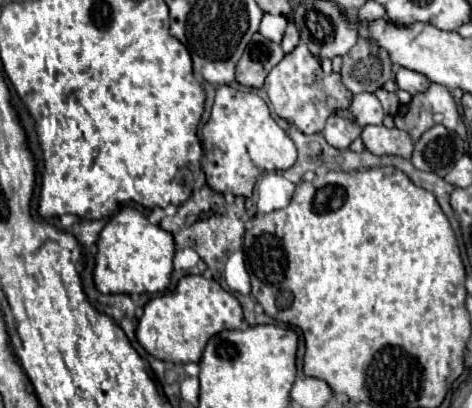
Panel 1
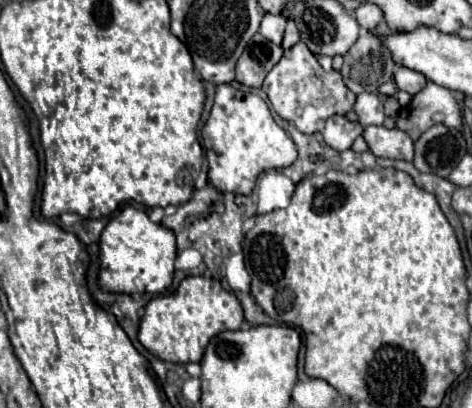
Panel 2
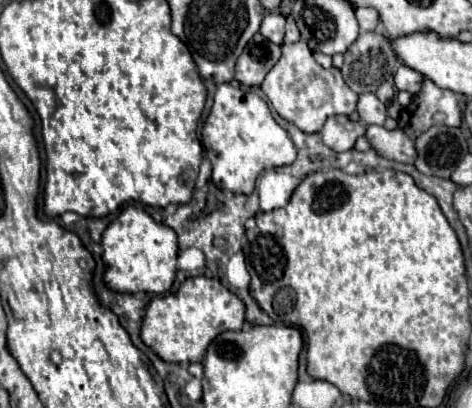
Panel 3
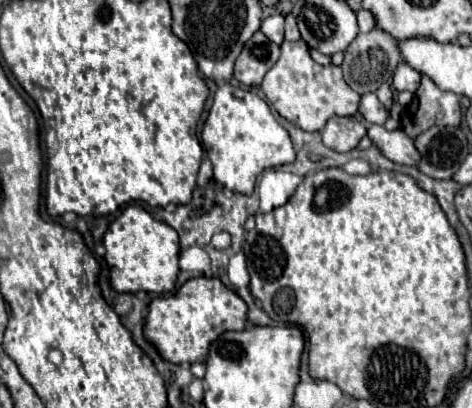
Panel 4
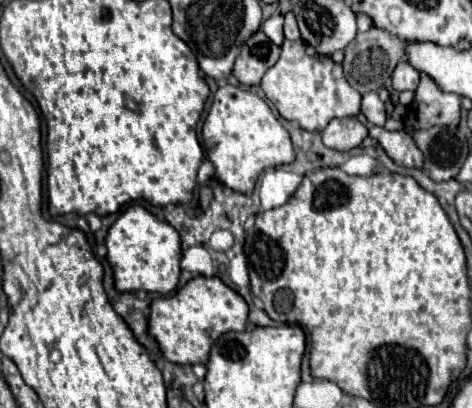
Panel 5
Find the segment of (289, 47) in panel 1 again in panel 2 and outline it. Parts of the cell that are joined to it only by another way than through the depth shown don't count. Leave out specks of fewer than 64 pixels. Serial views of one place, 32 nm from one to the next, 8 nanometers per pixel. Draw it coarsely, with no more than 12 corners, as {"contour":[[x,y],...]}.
{"contour":[[288,18],[282,48],[288,49],[300,41],[294,20]]}

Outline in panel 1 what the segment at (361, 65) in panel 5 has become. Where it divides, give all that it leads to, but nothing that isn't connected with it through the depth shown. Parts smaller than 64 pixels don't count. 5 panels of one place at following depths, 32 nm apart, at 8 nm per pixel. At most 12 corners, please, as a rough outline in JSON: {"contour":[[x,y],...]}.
{"contour":[[360,36],[342,60],[354,94],[376,92],[394,72],[388,52]]}

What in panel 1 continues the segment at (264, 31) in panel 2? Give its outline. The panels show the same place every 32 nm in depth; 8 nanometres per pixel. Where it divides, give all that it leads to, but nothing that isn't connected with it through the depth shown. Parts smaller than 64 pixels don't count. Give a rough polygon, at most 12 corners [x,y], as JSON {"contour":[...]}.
{"contour":[[264,14],[260,32],[264,38],[280,44],[286,16]]}

